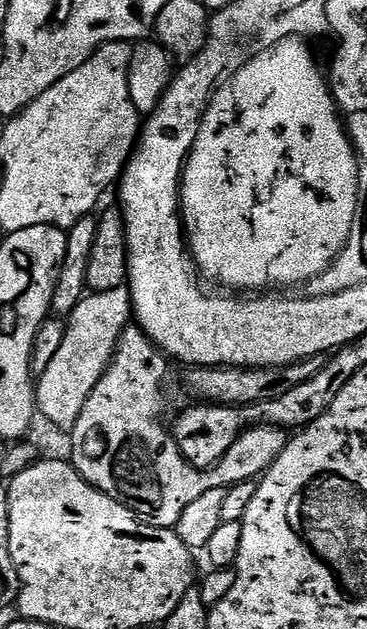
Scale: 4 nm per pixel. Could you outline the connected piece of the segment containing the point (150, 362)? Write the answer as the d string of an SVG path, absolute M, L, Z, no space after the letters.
M127 328L121 333L121 339L117 341L117 350L113 353L113 361L105 369L99 384L95 384L91 396L87 396L87 404L83 404L83 412L79 412L79 420L71 431L71 461L78 472L93 486L99 487L104 494L111 494L132 506L142 518L152 520L158 526L173 528L183 516L183 508L187 508L191 500L199 500L199 496L211 490L228 488L237 482L247 482L264 475L283 452L287 434L282 427L272 424L254 425L238 436L235 444L231 444L231 448L218 465L208 469L192 466L177 447L170 427L166 423L165 426L161 423L161 413L165 410L165 394L161 389L165 386L169 365L171 362L165 351L140 328Z

